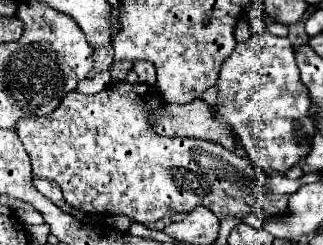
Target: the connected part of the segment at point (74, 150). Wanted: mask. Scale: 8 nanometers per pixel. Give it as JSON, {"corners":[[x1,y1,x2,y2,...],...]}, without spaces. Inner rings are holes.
{"corners":[[112,82,108,88,92,96,70,92,48,116,38,116,36,120,22,118,16,132,30,154,34,176,58,182,66,202,70,206,84,208,90,214,124,214,138,224,150,224,172,214,186,214,196,206,206,206,218,220,224,220,226,216,236,216,242,220,248,214,262,214,264,218,288,214,288,198,284,198,284,204,274,204,262,198,266,196,264,174,256,166,252,172,252,162,246,156,238,156,236,152,206,140,162,138,154,134,152,126,148,124,148,116,160,108,162,96,158,94,156,86]]}

